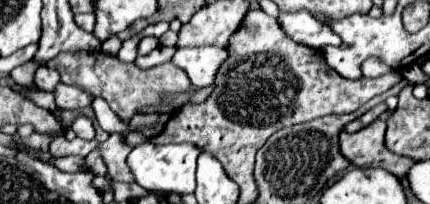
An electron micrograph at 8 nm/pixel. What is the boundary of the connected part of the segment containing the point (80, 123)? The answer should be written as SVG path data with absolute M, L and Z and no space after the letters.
M78 117L72 123L72 130L76 133L76 137L82 137L82 139L94 139L94 135L96 135L92 123L86 117Z

